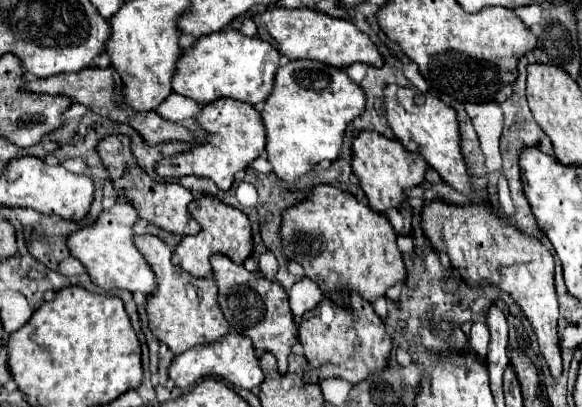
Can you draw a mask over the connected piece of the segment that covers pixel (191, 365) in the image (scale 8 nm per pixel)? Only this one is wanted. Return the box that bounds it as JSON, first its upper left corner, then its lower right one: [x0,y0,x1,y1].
[168,334,264,390]

